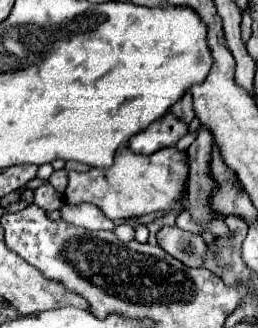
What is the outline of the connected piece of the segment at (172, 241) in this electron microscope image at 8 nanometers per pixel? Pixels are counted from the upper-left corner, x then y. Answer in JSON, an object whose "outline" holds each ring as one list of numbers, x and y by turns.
{"outline":[[164,226,156,234,156,240,162,250,166,250,176,260,182,260,182,264,194,266,194,268,202,266,204,252,206,252,206,242,202,236,184,232,176,226]]}

